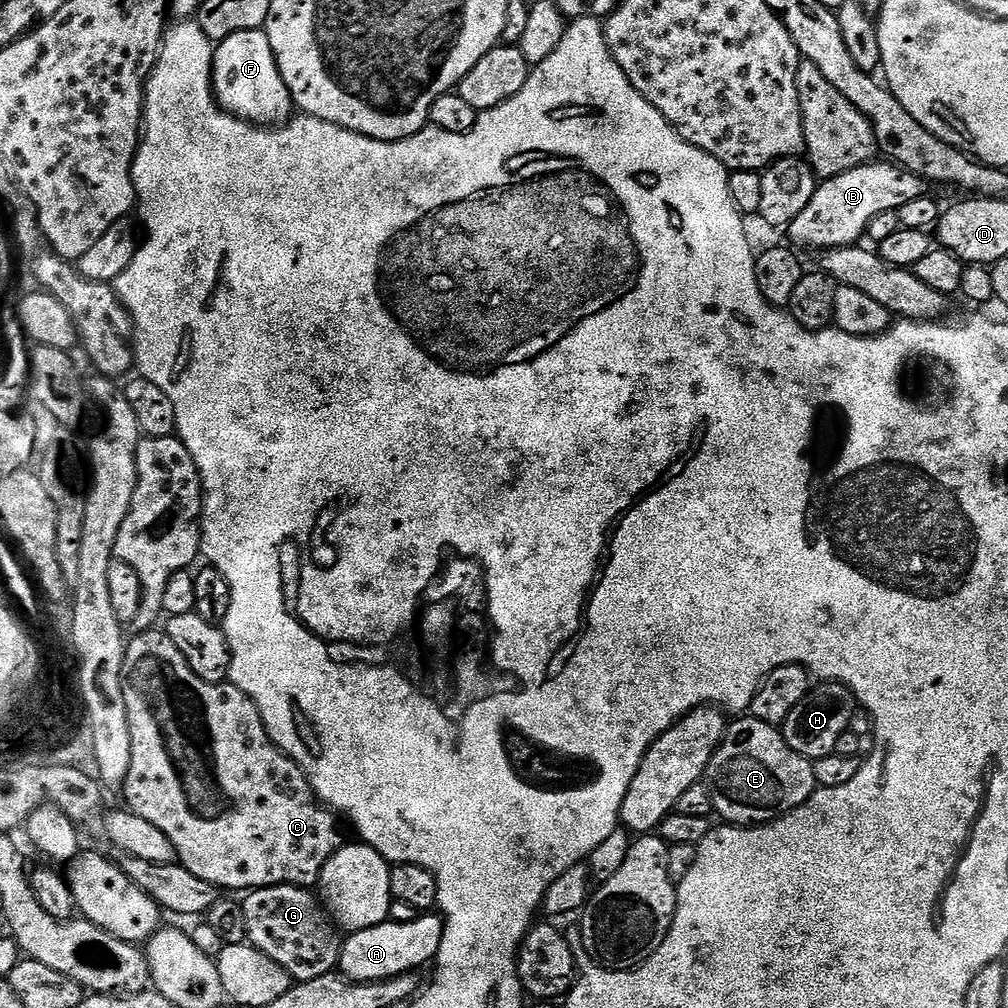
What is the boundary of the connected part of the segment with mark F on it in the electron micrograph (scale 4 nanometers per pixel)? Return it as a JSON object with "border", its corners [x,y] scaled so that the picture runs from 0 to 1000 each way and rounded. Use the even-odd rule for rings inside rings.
{"border":[[[263,29],[237,31],[215,43],[210,58],[210,88],[216,104],[238,119],[259,125],[283,122],[292,104],[287,87],[275,67]]]}

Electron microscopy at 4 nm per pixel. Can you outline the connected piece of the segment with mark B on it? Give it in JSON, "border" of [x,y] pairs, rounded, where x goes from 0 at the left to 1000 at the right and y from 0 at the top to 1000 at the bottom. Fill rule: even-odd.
{"border":[[[877,161],[881,163],[869,162],[856,163],[847,169],[839,169],[839,173],[831,173],[827,177],[811,182],[810,190],[804,196],[804,200],[800,200],[796,212],[792,212],[792,216],[788,216],[788,220],[782,223],[780,227],[780,233],[787,238],[785,241],[791,247],[810,246],[809,248],[820,248],[848,243],[852,239],[849,237],[860,231],[861,221],[868,214],[876,210],[888,210],[895,204],[899,204],[899,200],[907,200],[907,196],[918,193],[919,180],[917,176],[901,171],[888,161]]]}

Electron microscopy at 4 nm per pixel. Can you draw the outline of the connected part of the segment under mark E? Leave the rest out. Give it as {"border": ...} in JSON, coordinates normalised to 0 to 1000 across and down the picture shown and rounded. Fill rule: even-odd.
{"border":[[[730,712],[718,723],[718,731],[704,752],[697,777],[702,779],[706,805],[726,819],[761,817],[796,800],[811,784],[806,755],[784,744],[777,725],[769,718]]]}

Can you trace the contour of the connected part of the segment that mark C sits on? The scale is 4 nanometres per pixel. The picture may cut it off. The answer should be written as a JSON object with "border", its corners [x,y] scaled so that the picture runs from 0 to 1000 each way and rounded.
{"border":[[[148,625],[135,627],[126,636],[121,661],[121,685],[125,692],[125,712],[129,716],[129,762],[123,772],[121,789],[126,805],[137,808],[137,812],[145,812],[152,819],[157,819],[165,831],[169,831],[169,839],[173,839],[176,854],[192,871],[200,871],[200,875],[208,875],[213,881],[230,885],[245,886],[255,881],[267,881],[273,877],[294,877],[297,881],[309,882],[317,872],[317,865],[324,853],[338,836],[337,825],[333,822],[334,811],[316,794],[312,792],[310,781],[306,779],[306,769],[291,754],[275,742],[271,734],[267,734],[266,725],[258,711],[256,700],[229,677],[209,679],[200,677],[192,665],[177,649],[177,641],[169,637],[166,626]]]}

